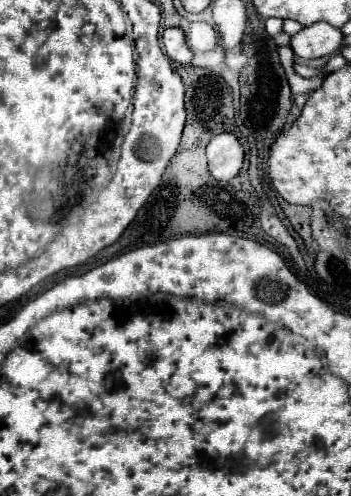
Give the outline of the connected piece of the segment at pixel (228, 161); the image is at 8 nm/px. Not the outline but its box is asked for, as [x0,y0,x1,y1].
[207,131,245,181]

